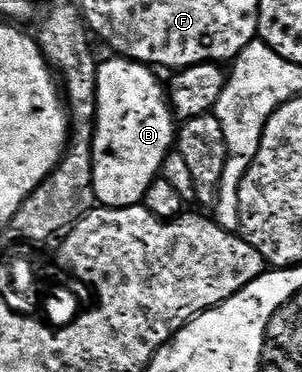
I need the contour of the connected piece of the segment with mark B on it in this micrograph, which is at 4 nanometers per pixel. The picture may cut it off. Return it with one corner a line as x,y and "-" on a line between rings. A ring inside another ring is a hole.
120,55
110,56
110,61
102,60
97,66
97,123
93,127
93,182
95,183
95,195
97,196
97,205
106,209
126,209
132,205
139,205
144,202
147,195
147,187
151,187
153,181
161,177
161,164
167,159
169,153
174,152
175,138
179,128
175,120
175,114
167,100
167,89
156,77
154,70
150,66
139,62
131,61
128,57

